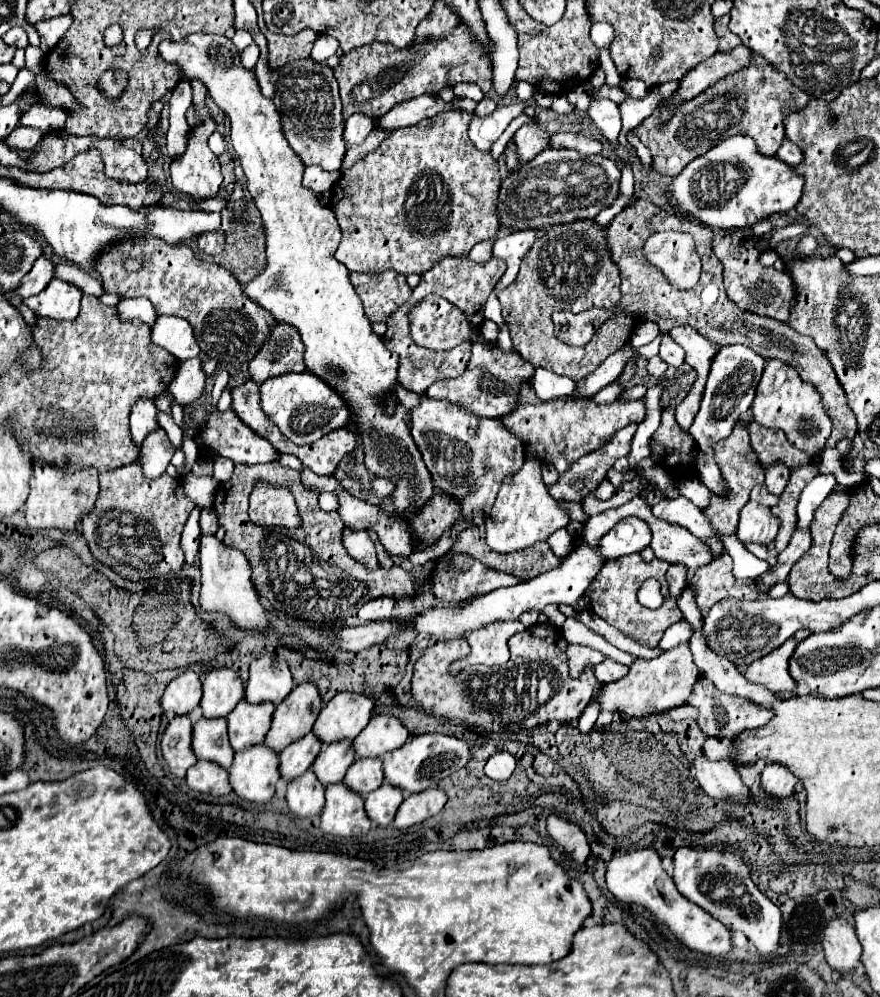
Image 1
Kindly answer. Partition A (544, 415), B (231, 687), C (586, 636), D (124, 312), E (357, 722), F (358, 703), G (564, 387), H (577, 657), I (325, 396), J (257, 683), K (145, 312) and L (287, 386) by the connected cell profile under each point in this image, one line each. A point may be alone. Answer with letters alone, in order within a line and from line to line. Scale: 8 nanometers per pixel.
A
B
C
D K
E F
G
H
I L
J

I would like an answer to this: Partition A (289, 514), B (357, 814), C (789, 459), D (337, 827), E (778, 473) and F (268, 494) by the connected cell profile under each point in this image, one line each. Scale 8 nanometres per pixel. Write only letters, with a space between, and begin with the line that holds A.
A F
B D
C
E

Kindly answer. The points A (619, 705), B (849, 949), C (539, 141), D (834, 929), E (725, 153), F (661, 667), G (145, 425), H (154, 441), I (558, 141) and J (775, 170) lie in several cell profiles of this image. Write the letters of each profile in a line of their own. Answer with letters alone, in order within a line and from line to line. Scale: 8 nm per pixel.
A F
B D
C
E J
G
H
I

